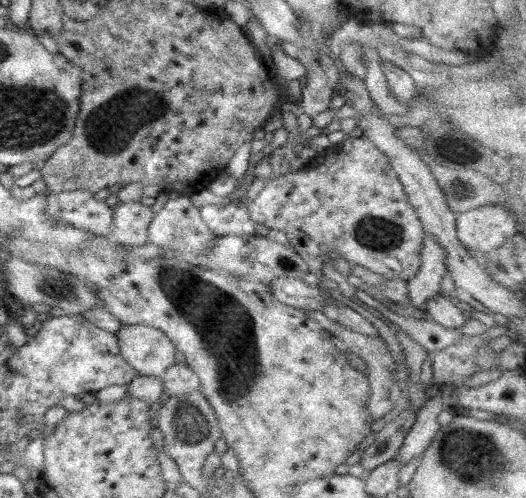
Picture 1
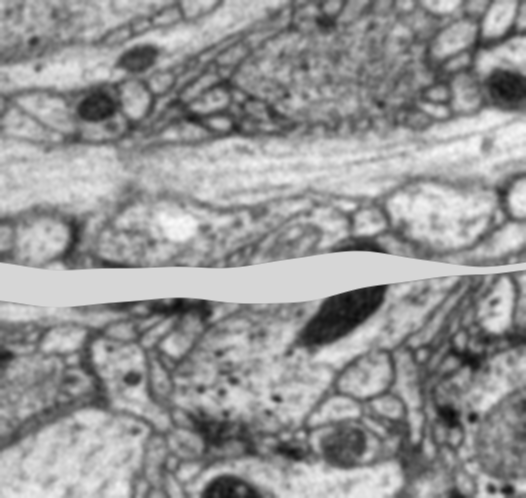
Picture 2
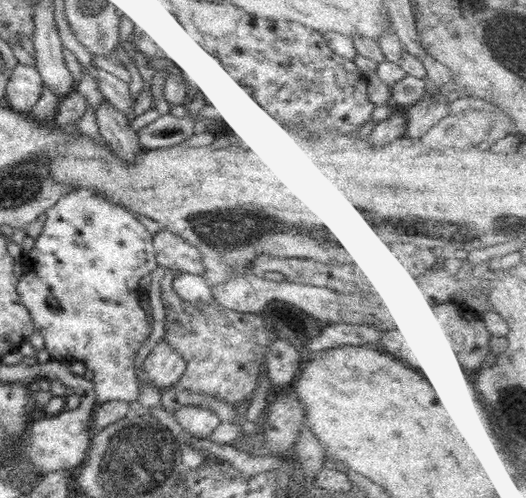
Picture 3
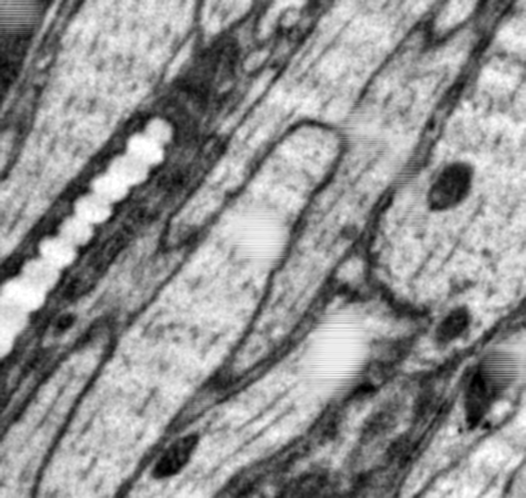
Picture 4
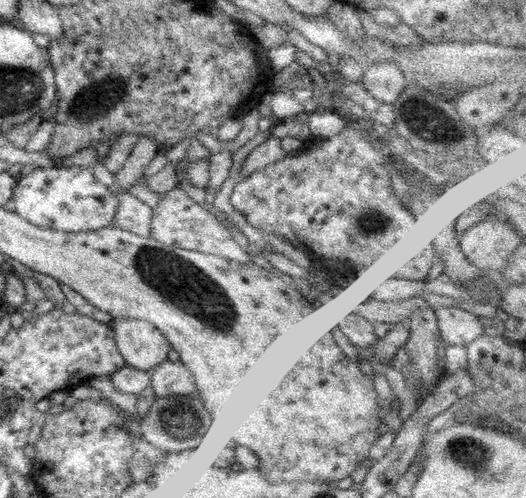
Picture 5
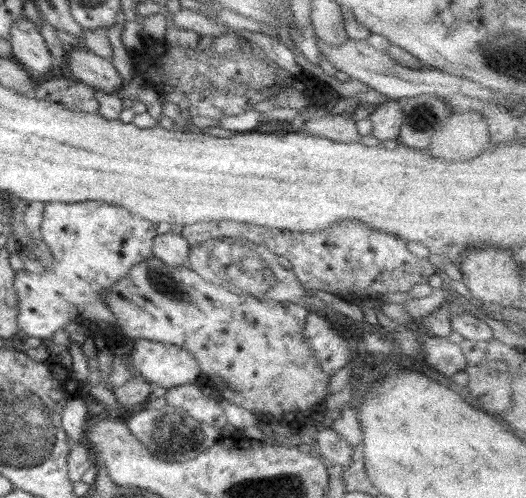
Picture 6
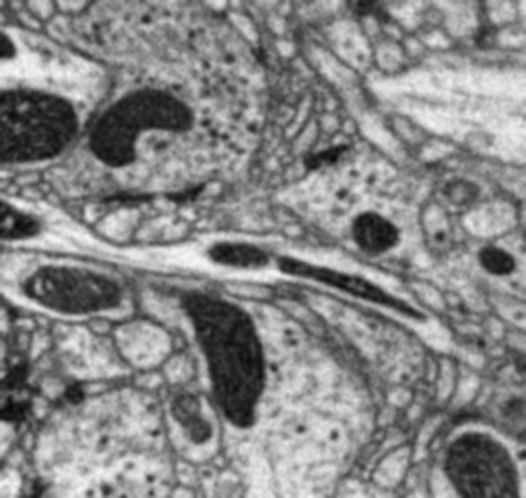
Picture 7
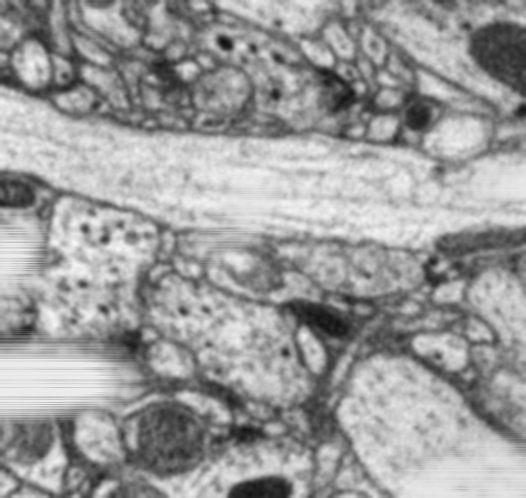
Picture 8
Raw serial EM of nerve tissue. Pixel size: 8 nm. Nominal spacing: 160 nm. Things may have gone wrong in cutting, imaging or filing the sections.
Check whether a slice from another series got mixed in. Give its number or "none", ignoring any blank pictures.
4

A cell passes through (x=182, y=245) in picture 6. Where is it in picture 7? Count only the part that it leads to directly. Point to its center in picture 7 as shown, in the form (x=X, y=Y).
(x=117, y=225)

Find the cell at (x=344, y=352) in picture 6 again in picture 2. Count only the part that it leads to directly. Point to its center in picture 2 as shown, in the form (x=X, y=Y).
(x=175, y=345)

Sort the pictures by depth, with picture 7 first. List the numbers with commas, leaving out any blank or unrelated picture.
7, 1, 5, 2, 6, 8, 3

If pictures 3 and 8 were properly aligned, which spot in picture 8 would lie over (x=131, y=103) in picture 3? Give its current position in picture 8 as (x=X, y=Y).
(x=144, y=93)

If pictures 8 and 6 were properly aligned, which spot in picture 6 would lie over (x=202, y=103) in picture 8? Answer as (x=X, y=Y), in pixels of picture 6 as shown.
(x=202, y=103)

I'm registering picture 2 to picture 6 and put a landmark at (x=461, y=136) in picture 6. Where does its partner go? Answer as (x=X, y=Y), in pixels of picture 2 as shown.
(x=64, y=121)

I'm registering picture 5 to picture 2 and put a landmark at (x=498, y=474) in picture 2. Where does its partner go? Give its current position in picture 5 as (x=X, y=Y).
(x=11, y=439)

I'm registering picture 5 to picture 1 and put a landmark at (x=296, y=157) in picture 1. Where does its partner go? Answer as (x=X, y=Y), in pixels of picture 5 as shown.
(x=281, y=140)

